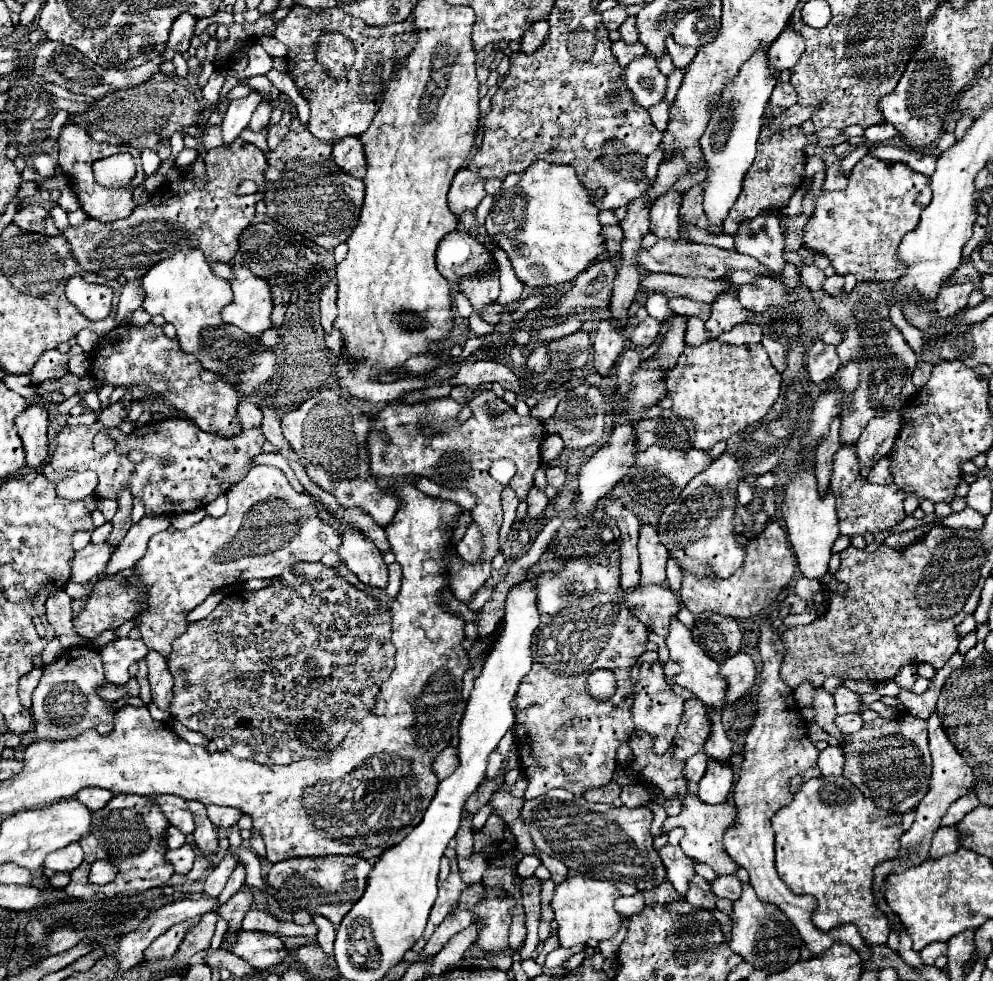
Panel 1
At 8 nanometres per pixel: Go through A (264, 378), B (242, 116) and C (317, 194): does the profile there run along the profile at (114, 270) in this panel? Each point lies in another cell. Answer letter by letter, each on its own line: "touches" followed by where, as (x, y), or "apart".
A: touches (175, 253)
B: touches (231, 141)
C: touches (264, 175)

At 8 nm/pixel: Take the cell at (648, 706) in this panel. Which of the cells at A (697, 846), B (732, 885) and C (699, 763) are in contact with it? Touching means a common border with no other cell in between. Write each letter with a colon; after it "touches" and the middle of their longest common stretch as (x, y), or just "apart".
A: apart
B: apart
C: apart

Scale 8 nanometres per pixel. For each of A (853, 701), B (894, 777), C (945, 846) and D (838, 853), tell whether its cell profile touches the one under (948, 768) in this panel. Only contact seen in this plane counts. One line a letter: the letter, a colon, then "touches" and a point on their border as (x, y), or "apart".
A: apart
B: touches (931, 764)
C: touches (931, 842)
D: touches (896, 854)

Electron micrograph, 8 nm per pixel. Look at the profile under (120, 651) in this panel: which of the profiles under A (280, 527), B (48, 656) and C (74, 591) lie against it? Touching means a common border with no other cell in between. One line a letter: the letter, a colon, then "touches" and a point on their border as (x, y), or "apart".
A: touches (145, 645)
B: apart
C: apart

